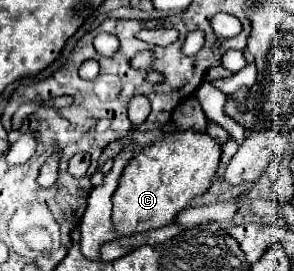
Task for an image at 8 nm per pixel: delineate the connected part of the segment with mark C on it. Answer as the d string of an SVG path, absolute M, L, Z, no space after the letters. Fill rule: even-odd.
M195 129L173 131L167 135L161 135L151 145L139 149L135 153L135 157L131 157L129 163L125 165L125 169L119 177L117 191L113 193L113 223L115 223L117 233L119 235L133 235L133 233L141 233L141 231L169 225L173 221L173 217L189 205L189 201L193 197L197 197L209 189L209 185L219 169L219 159L221 159L219 141L215 137L211 137L209 133L201 133Z

